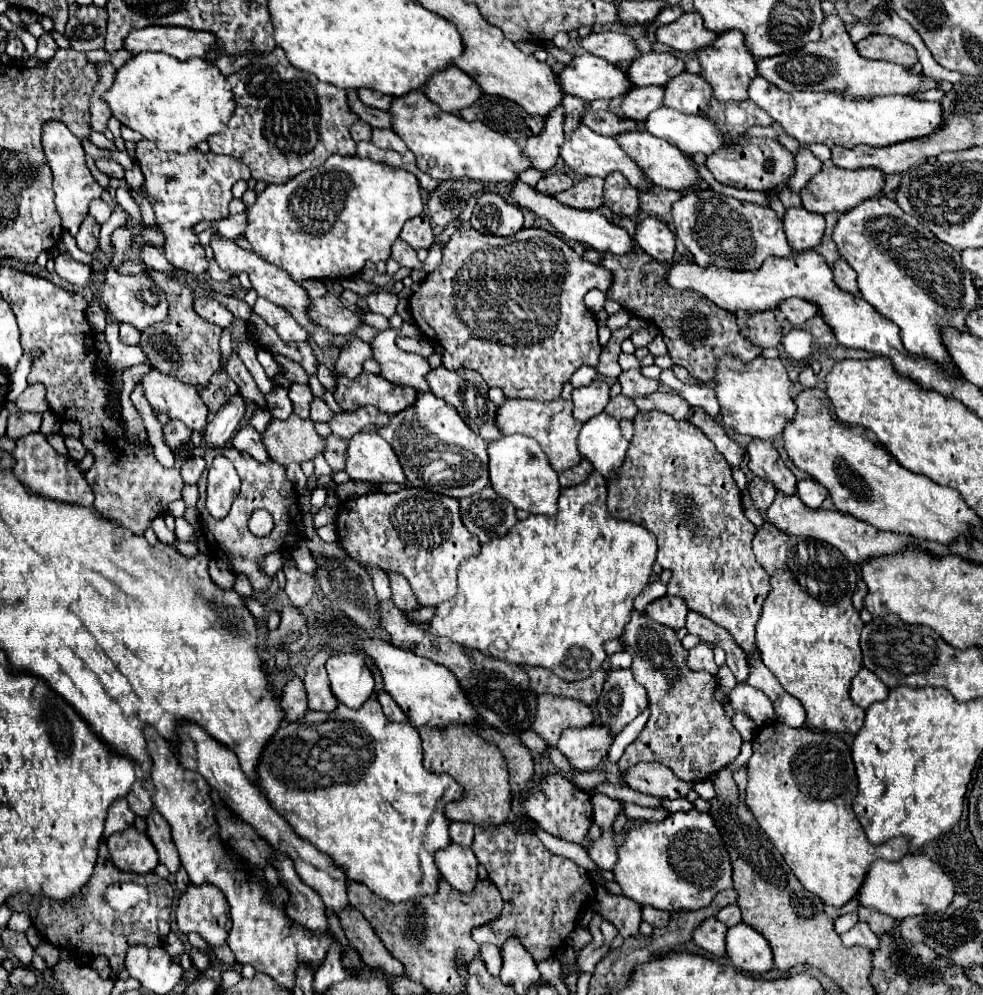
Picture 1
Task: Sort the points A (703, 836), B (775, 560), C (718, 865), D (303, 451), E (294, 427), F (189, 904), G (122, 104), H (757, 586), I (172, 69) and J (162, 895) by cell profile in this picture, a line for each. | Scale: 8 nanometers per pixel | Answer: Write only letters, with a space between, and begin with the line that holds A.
A C
B
D E
F
G I
H
J

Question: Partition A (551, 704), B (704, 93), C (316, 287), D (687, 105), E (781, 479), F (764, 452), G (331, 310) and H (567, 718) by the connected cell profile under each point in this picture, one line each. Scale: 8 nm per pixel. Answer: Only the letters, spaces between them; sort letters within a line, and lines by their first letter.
A H
B D
C
E F
G

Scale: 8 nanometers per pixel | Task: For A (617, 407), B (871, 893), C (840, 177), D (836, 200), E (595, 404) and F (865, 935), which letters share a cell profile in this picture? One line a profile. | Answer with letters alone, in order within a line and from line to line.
A
B
C D
E
F

